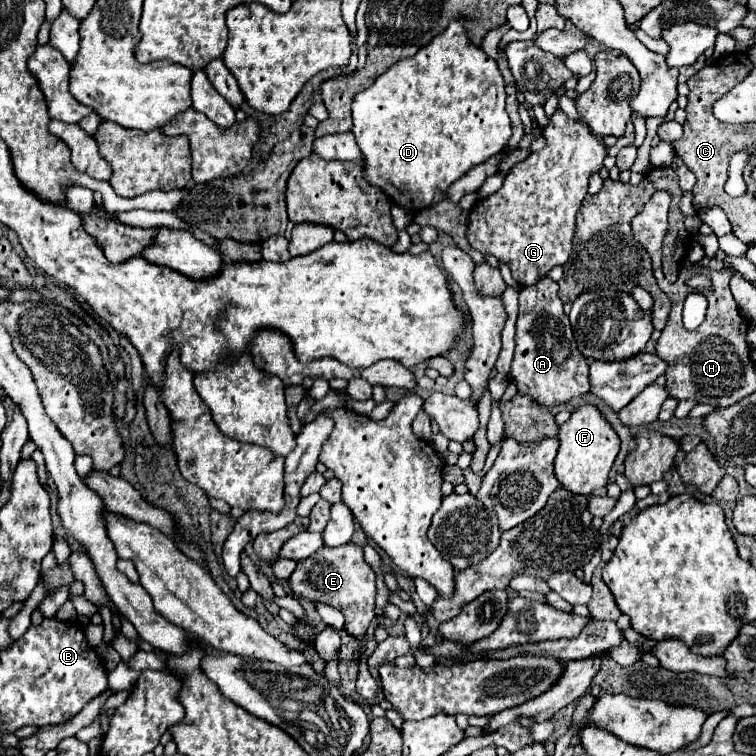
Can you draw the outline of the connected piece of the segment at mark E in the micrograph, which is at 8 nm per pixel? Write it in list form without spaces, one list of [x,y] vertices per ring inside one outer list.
[[[355,543],[341,547],[321,547],[311,557],[297,563],[297,569],[289,577],[289,587],[297,599],[311,603],[325,603],[339,609],[345,615],[343,631],[351,637],[363,637],[369,623],[375,619],[375,571],[363,559],[363,549]]]

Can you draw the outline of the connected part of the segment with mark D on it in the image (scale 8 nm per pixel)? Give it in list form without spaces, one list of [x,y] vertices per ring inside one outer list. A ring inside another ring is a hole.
[[[459,21],[449,23],[449,27],[441,35],[437,35],[437,39],[431,39],[429,45],[421,47],[415,57],[409,57],[409,59],[403,59],[403,61],[395,63],[367,91],[361,91],[361,93],[355,95],[353,105],[351,105],[351,109],[353,109],[353,135],[357,139],[357,145],[359,145],[361,153],[363,153],[363,159],[365,159],[365,179],[369,179],[369,183],[381,187],[393,199],[393,203],[397,203],[403,209],[409,209],[411,213],[415,213],[413,209],[423,209],[423,207],[427,207],[431,203],[437,203],[437,201],[445,199],[445,193],[447,193],[449,185],[455,179],[459,179],[471,167],[475,167],[475,165],[487,161],[489,157],[501,153],[501,149],[509,141],[509,137],[511,137],[511,121],[509,121],[509,115],[505,111],[505,97],[507,97],[505,81],[503,81],[503,77],[501,77],[501,73],[497,69],[495,59],[489,57],[473,41],[469,41],[467,31]]]

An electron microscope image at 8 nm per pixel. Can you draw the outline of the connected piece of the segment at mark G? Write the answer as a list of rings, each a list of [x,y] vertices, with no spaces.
[[[557,109],[551,117],[551,123],[545,127],[545,149],[529,155],[525,161],[517,163],[507,175],[503,187],[491,197],[479,199],[469,213],[467,237],[469,245],[485,255],[495,255],[501,263],[507,263],[513,279],[521,287],[531,287],[539,279],[547,277],[547,273],[555,265],[565,265],[573,251],[573,235],[575,235],[575,215],[579,205],[589,189],[589,175],[603,167],[605,147],[601,139],[597,139],[585,123],[571,121],[561,109]]]

